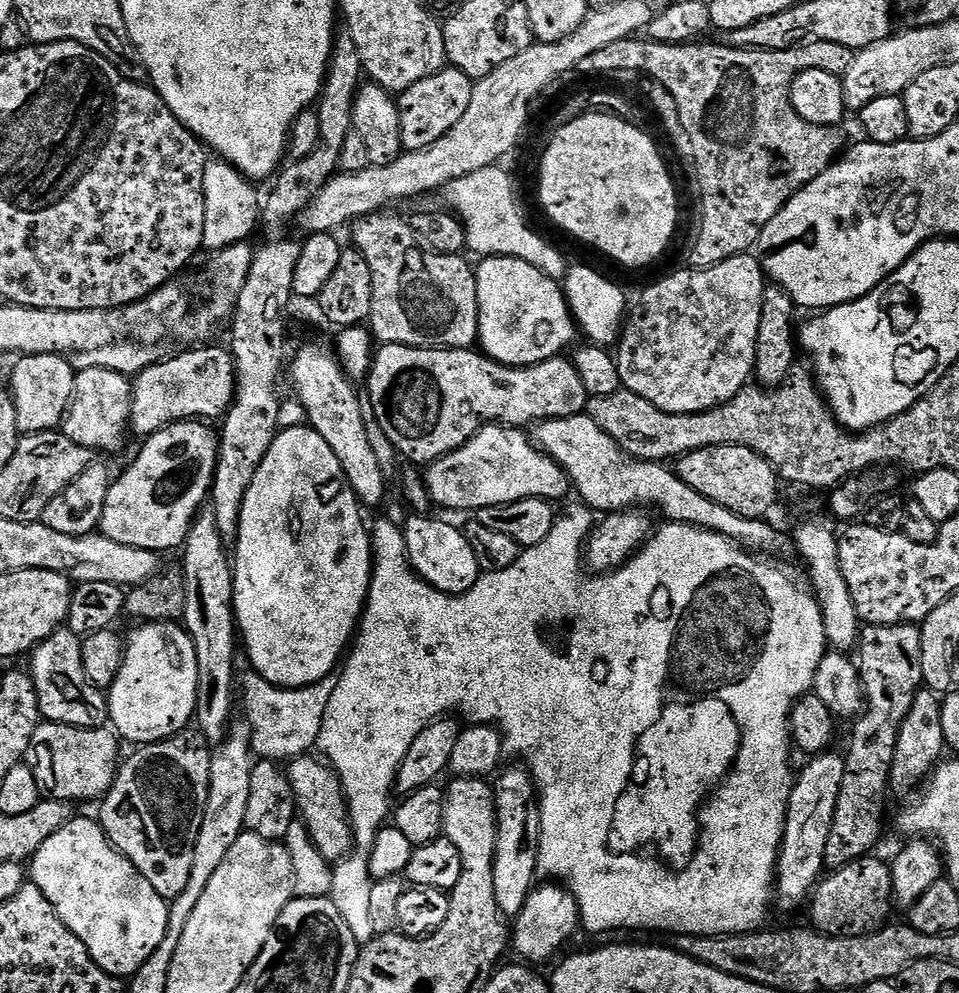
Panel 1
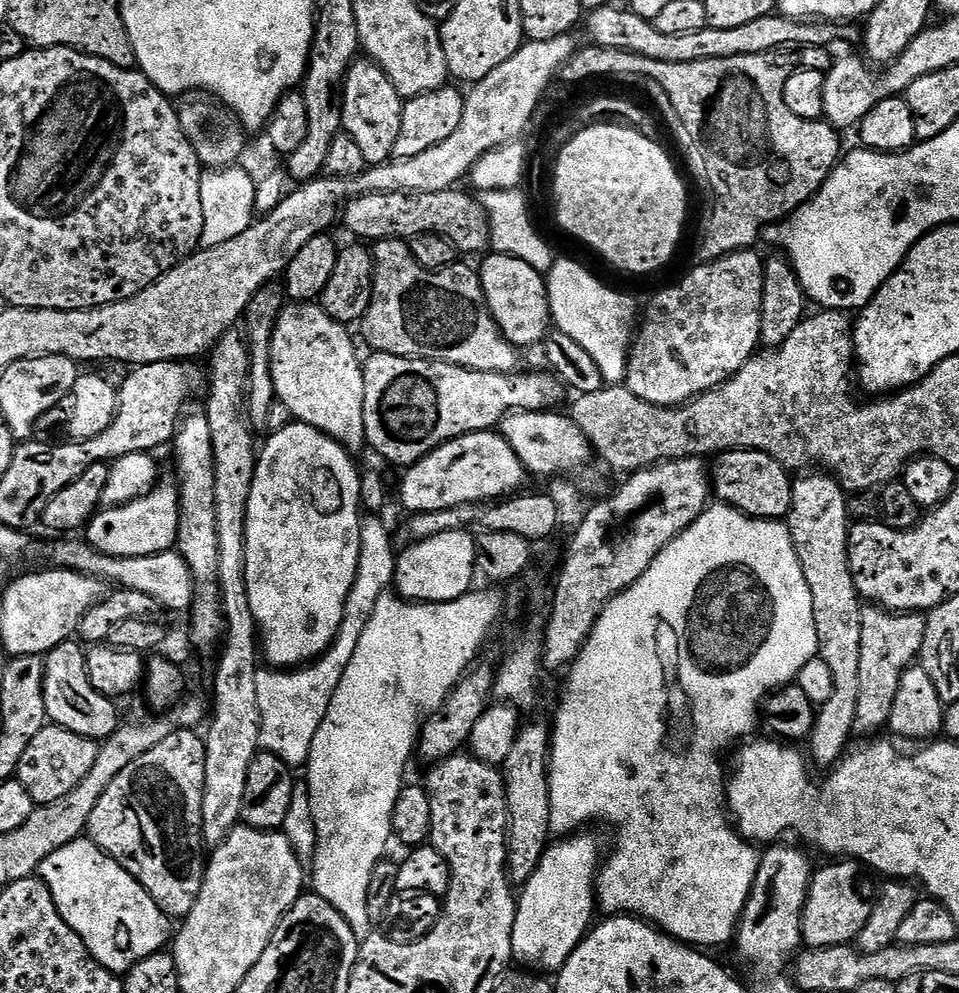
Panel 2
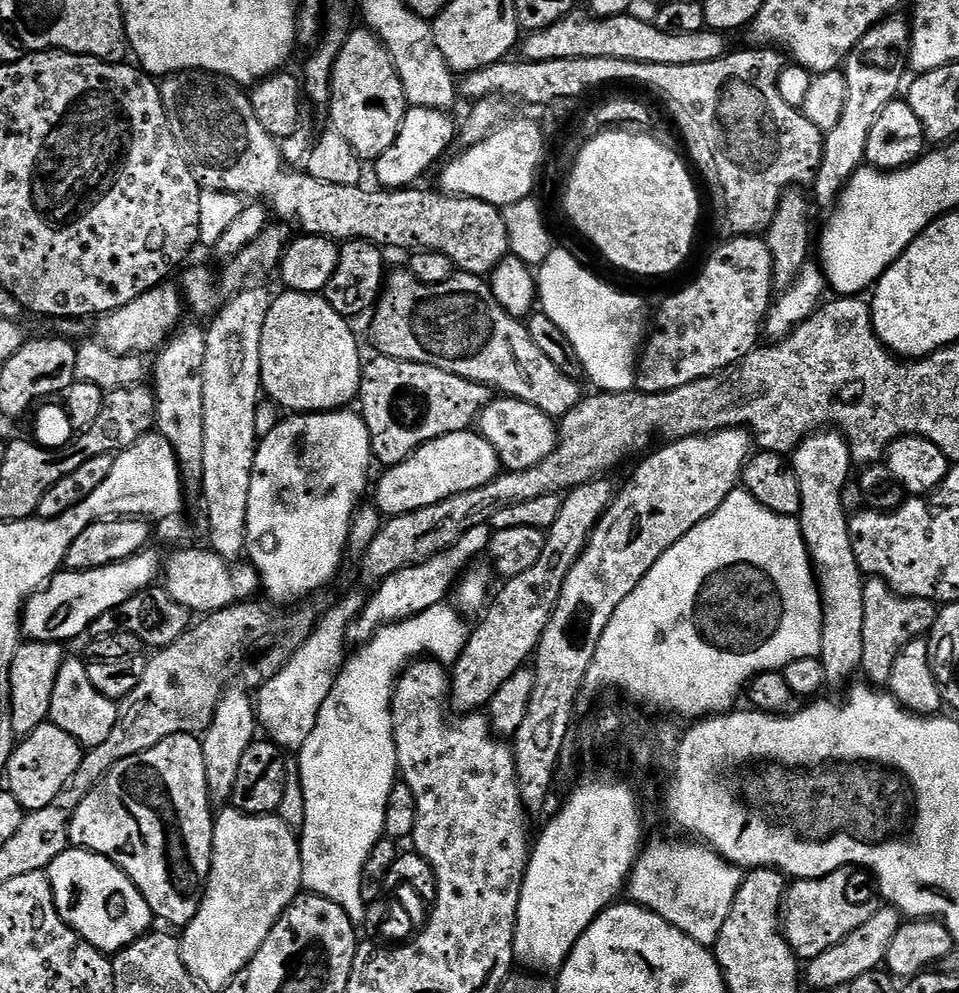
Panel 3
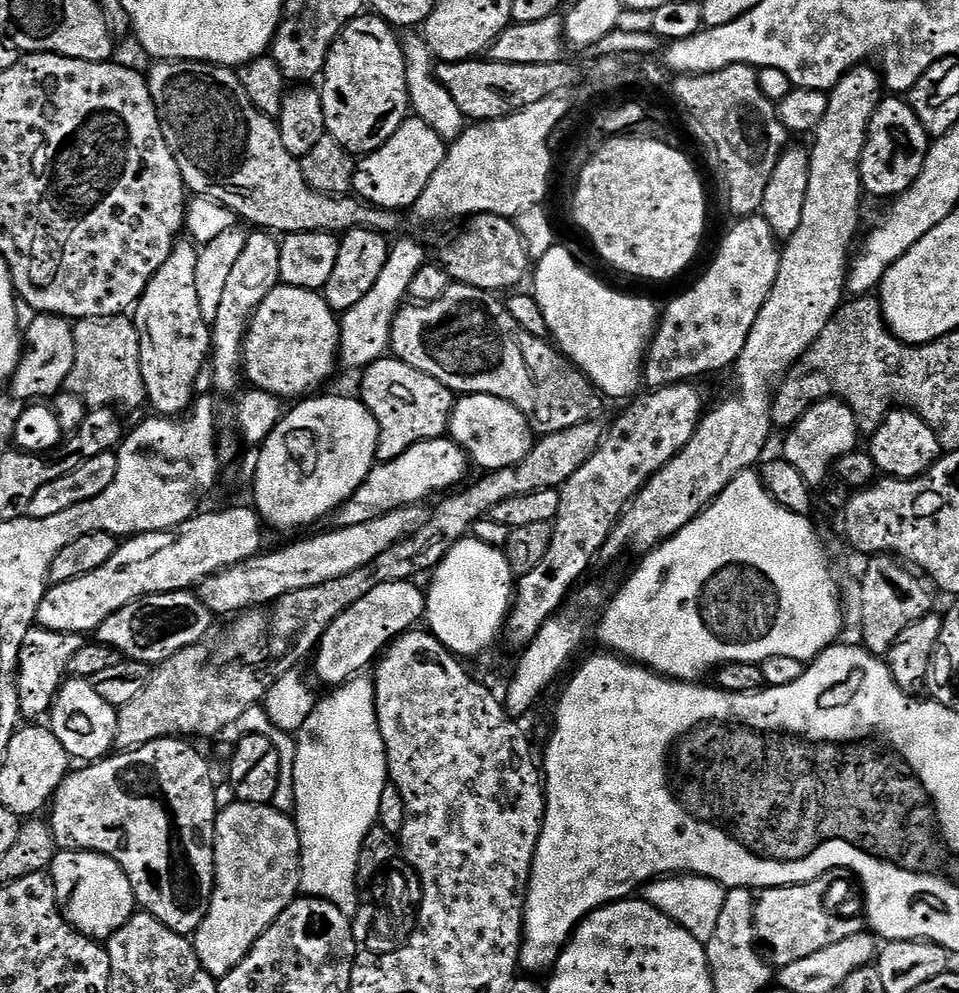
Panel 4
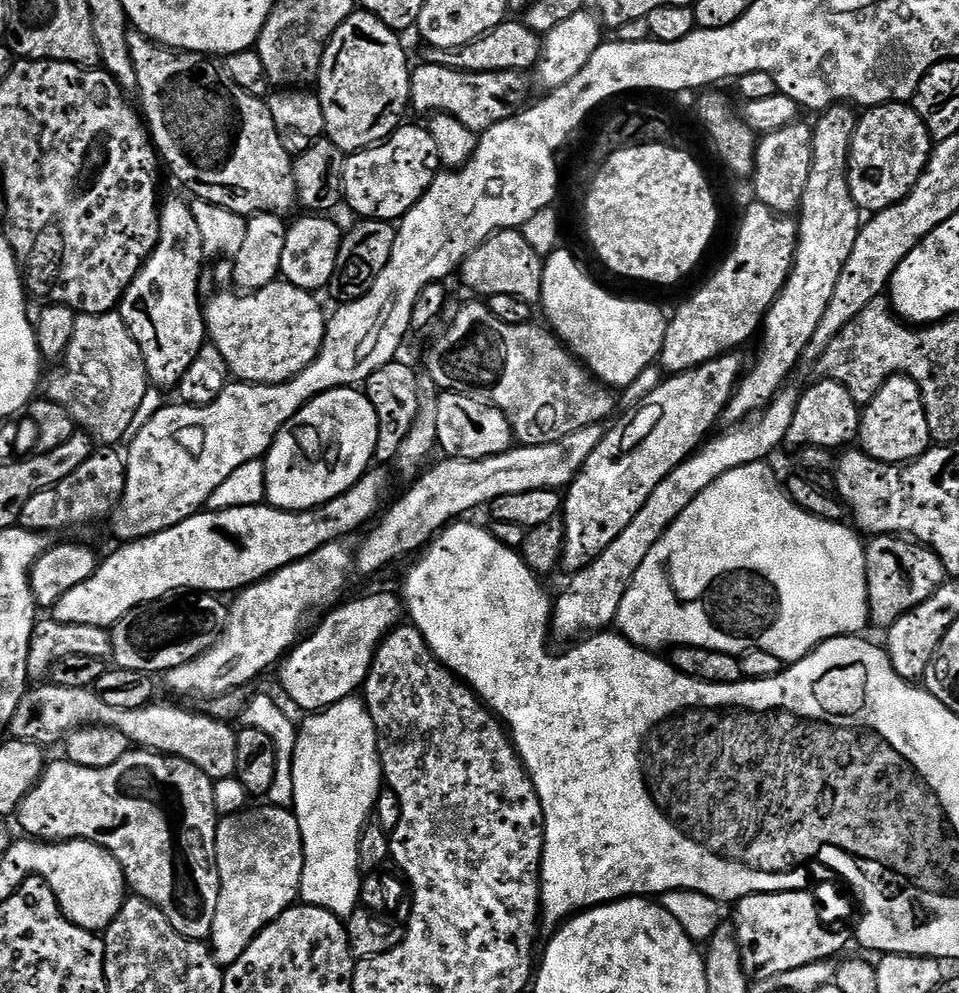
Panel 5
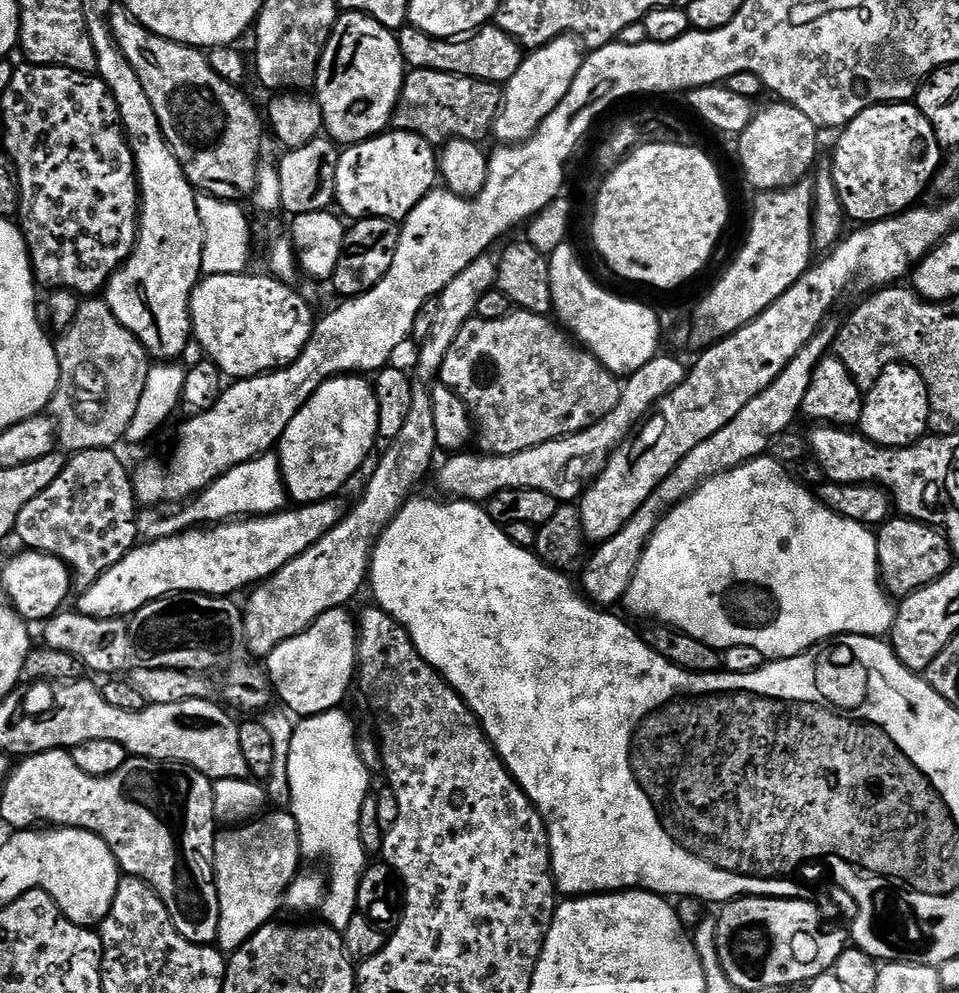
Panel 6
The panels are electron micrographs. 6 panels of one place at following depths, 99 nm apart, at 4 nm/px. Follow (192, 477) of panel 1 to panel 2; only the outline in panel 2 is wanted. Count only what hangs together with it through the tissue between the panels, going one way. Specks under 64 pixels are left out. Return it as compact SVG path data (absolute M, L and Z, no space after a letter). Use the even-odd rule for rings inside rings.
M161 479L147 496L125 504L105 507L86 525L86 539L102 554L136 558L175 549L178 534L180 490L175 483Z

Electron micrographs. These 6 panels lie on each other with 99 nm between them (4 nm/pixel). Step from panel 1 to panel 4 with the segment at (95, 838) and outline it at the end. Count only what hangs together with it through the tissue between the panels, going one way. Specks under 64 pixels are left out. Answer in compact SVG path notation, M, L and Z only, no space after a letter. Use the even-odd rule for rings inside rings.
M79 850L57 851L50 869L52 884L56 887L56 902L65 920L84 936L97 942L107 941L137 911L136 895L132 893L126 874L108 856L101 852Z

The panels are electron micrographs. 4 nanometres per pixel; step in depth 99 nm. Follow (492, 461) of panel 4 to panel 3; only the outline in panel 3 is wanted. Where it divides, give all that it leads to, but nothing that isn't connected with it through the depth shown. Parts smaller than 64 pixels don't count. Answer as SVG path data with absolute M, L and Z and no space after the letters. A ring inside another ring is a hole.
M496 398L489 402L480 411L478 431L490 446L494 446L501 465L510 472L521 472L542 462L556 448L558 439L558 424L553 417L526 402L511 398Z

